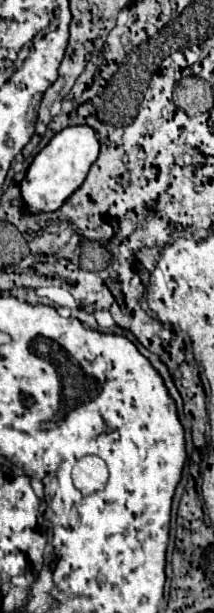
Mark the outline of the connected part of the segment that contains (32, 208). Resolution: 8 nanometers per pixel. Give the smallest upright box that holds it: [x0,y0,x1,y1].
[20,125,100,213]

